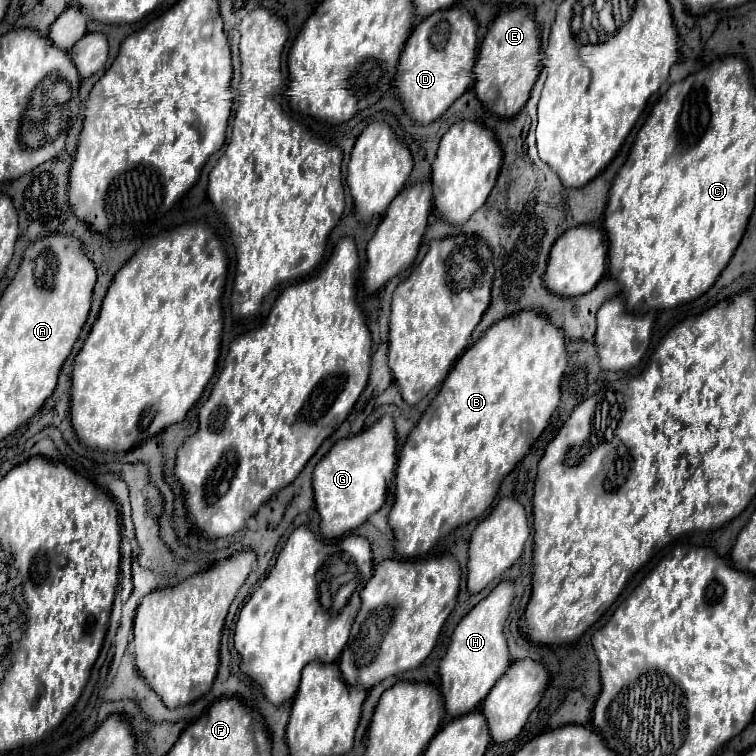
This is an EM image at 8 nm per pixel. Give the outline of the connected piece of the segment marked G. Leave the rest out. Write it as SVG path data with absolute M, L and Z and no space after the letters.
M381 416L367 430L343 438L333 444L327 456L315 466L313 490L315 506L321 516L321 532L325 538L337 538L361 526L387 500L397 466L397 438L391 416Z

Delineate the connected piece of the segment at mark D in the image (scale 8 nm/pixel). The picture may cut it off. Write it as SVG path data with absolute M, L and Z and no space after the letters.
M447 8L427 16L405 42L403 54L399 58L395 86L397 94L407 110L407 114L419 124L431 124L437 120L473 82L473 66L477 60L477 22L465 8Z

